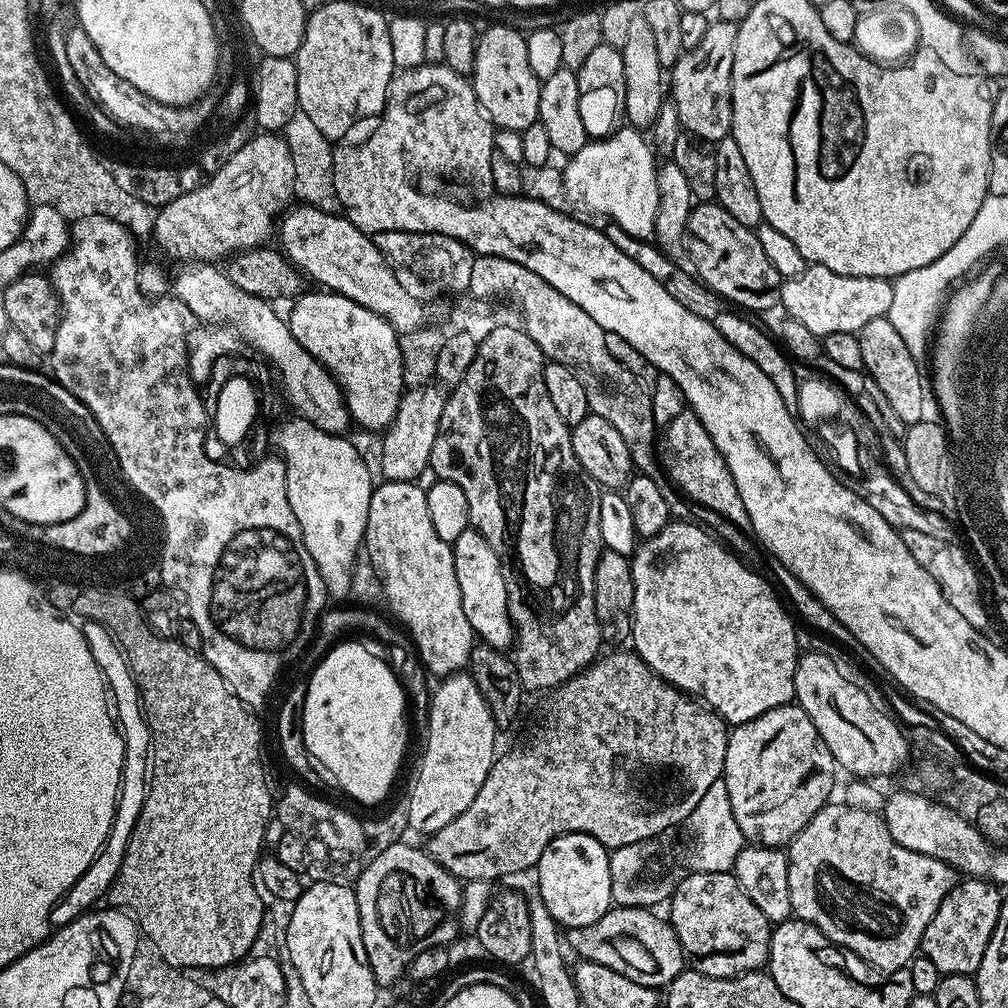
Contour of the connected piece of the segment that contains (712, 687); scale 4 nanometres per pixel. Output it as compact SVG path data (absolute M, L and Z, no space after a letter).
M670 522L657 534L649 536L632 553L632 578L634 580L634 606L632 607L632 630L630 644L637 656L644 660L646 666L666 681L673 684L682 692L703 702L707 707L724 720L729 726L739 726L766 714L766 710L774 710L783 704L793 703L796 691L794 690L794 674L798 659L796 645L797 625L792 625L793 617L784 613L785 605L778 599L773 585L763 580L757 572L753 572L739 555L731 556L722 545L708 532L703 532L696 522Z

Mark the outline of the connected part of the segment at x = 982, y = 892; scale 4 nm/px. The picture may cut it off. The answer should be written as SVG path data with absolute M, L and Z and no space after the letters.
M964 878L950 889L926 926L919 951L942 974L972 974L982 962L984 948L1000 921L1001 889L989 881Z

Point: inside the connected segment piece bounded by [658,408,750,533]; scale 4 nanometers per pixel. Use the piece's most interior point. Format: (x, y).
(686, 453)

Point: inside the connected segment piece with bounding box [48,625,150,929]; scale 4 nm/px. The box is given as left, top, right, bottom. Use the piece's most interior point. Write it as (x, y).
(93, 886)

